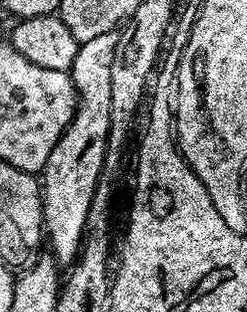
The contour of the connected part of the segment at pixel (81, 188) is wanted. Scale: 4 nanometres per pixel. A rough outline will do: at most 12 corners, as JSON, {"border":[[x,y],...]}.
{"border":[[117,30],[79,46],[68,129],[40,172],[62,269],[82,251],[112,121]]}

